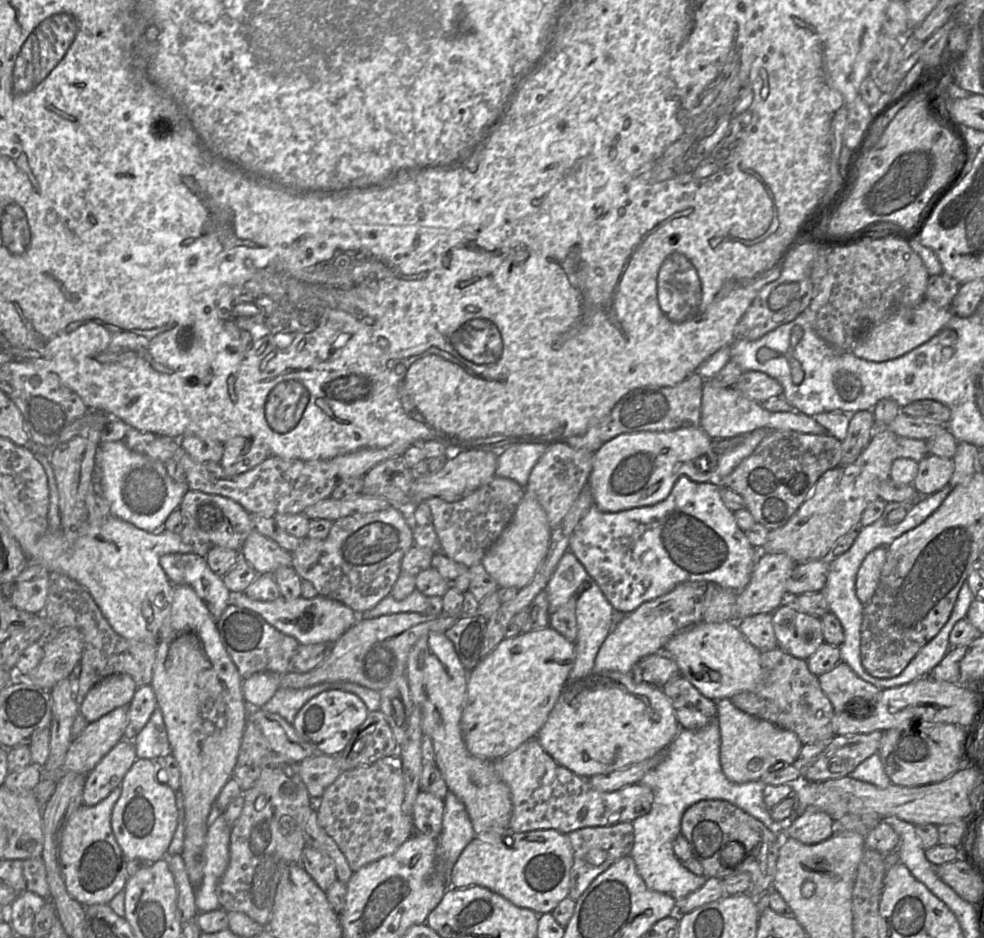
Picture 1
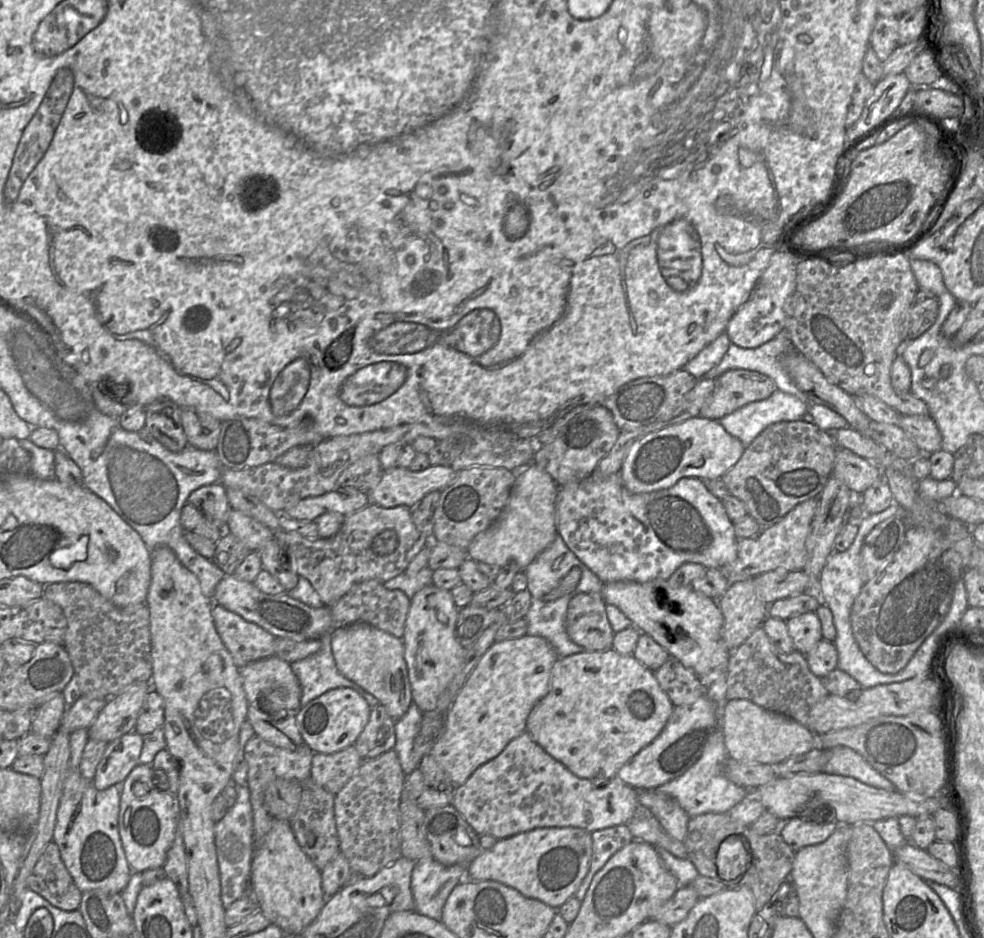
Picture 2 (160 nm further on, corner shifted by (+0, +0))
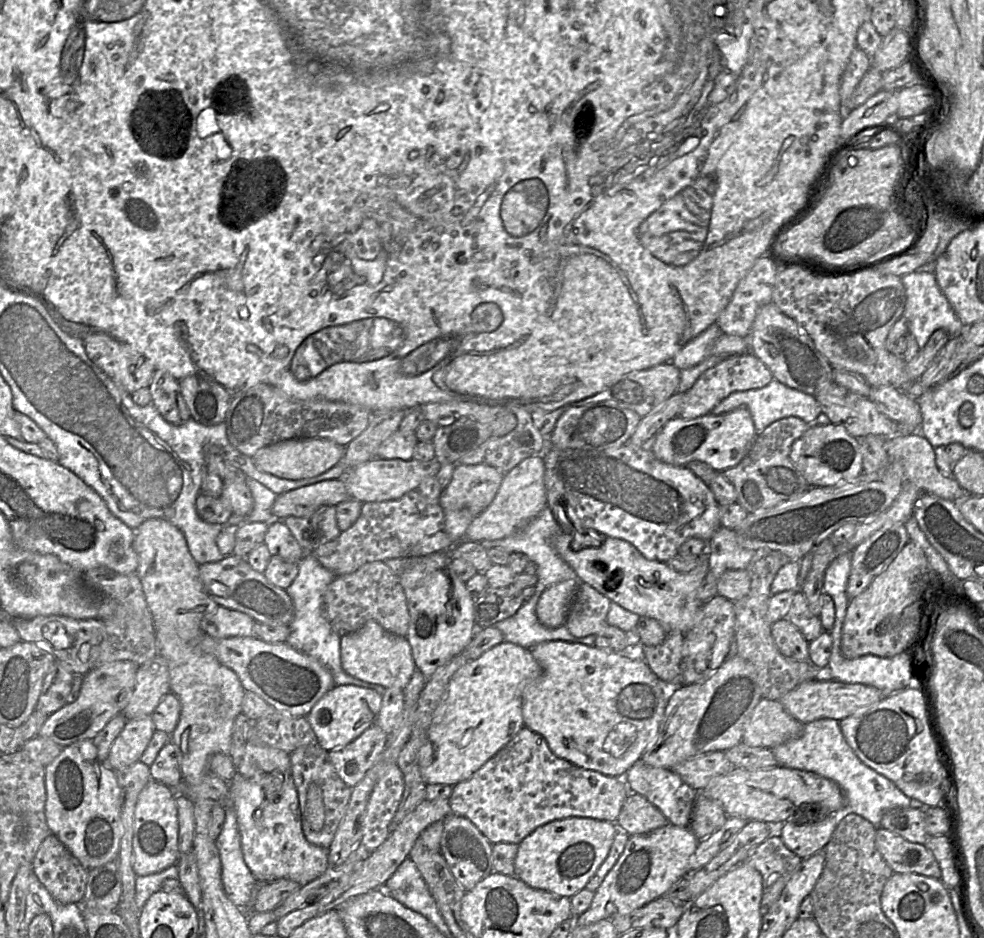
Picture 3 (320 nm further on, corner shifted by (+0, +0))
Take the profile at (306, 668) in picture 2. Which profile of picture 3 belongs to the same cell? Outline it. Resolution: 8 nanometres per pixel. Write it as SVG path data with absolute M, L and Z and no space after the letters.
M306 552L299 562L299 571L292 584L285 590L293 601L295 616L289 625L290 634L287 643L294 649L312 656L324 664L332 673L334 686L355 685L373 689L380 695L384 695L386 688L347 674L341 665L340 639L341 637L333 630L324 612L324 595L333 581L335 575L326 569L312 552Z

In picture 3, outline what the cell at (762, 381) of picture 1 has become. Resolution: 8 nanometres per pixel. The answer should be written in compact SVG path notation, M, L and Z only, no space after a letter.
M753 353L725 357L717 365L702 373L694 385L685 392L679 416L684 419L693 419L708 415L731 393L759 389L769 384L773 379L770 370Z

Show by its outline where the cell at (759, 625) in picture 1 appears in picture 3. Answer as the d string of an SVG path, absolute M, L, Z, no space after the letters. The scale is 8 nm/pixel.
M788 618L772 624L772 637L780 653L796 661L809 659L809 642Z

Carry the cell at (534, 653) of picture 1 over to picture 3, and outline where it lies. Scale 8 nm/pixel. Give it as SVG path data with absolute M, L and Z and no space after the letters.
M505 641L461 666L434 711L427 739L419 750L425 783L455 786L502 749L524 727L523 693L541 672L529 648Z

